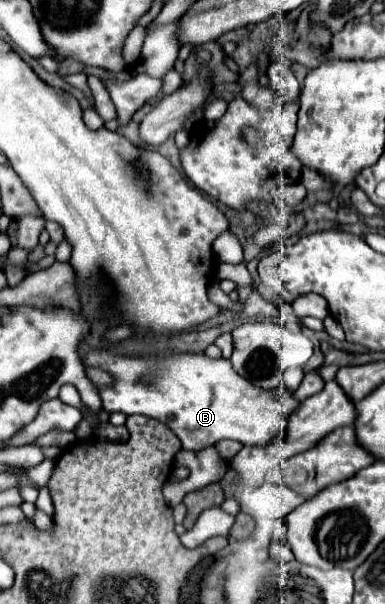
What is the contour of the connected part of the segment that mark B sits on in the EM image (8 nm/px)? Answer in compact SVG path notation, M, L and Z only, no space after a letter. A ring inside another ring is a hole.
M99 349L91 351L83 365L103 367L115 377L115 385L99 389L107 413L119 411L125 415L139 413L153 417L165 423L179 437L183 449L189 451L205 449L223 439L267 447L271 439L281 439L285 435L289 415L301 405L283 383L275 387L275 391L263 391L237 375L227 359L209 359L207 355L185 353L151 361L145 357L117 357ZM145 375L153 377L151 383L141 381Z

